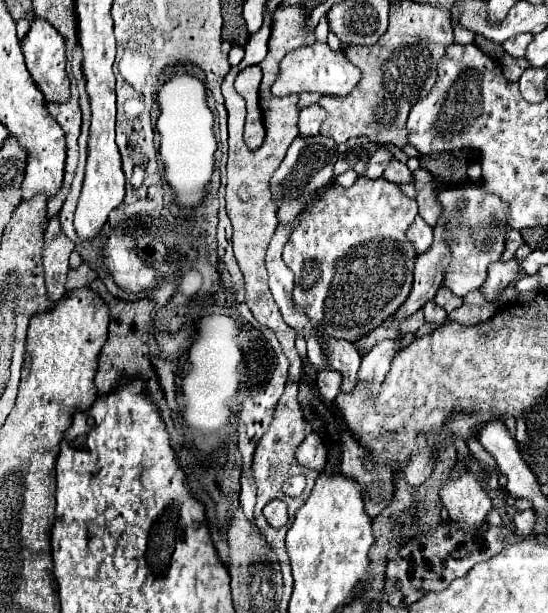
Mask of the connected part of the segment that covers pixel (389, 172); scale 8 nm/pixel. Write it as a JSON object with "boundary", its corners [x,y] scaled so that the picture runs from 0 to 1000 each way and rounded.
{"boundary":[[[717,259],[717,266],[710,266],[710,272],[703,276],[699,289],[714,292],[717,299],[728,299],[728,302],[732,299],[754,299],[754,279],[739,266],[732,266],[724,259]]]}

